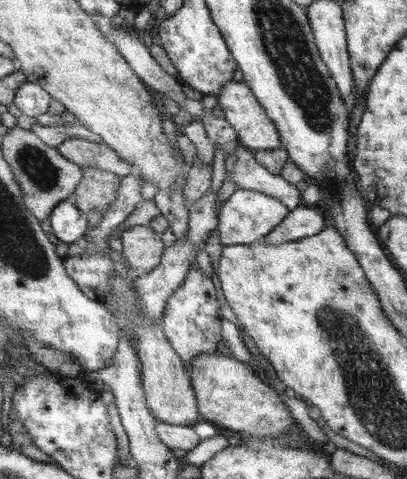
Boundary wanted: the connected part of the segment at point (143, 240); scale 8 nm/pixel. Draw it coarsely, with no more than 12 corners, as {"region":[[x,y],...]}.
{"region":[[144,225],[122,232],[121,254],[139,274],[155,270],[166,250]]}

